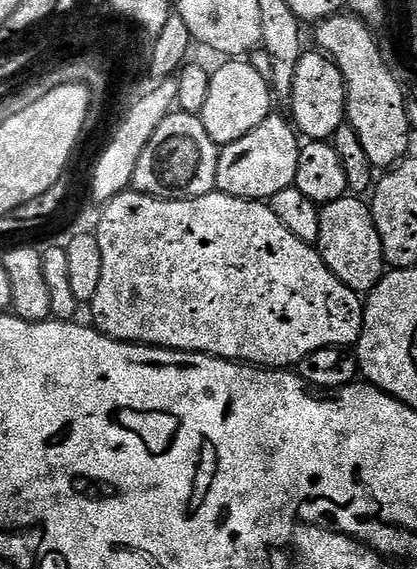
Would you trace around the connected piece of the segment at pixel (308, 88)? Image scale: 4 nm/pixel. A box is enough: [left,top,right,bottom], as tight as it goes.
[288,52,346,140]

